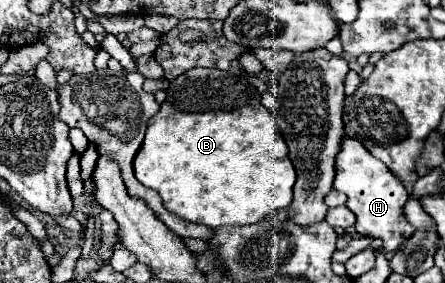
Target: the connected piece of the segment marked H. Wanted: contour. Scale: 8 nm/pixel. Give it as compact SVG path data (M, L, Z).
M350 136L342 138L340 152L336 156L334 188L348 196L346 206L356 214L356 226L354 226L356 232L360 232L364 236L382 238L384 240L382 248L386 252L398 250L402 246L402 242L412 236L414 226L410 226L402 214L402 204L408 200L406 188L356 138L350 138Z

